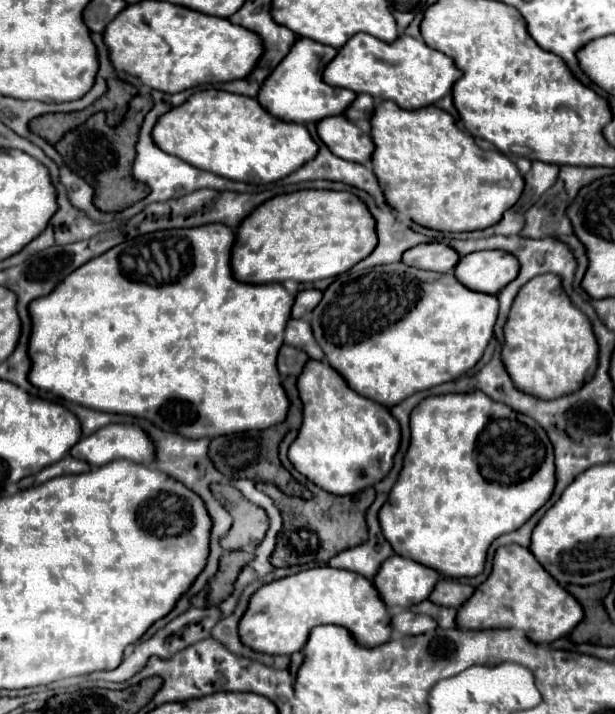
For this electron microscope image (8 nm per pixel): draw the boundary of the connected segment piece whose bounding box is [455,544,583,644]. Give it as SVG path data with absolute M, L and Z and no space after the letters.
M511 544L495 550L489 578L475 588L473 596L457 610L457 628L467 630L521 630L535 644L549 644L567 636L583 618L579 602L563 590L551 574L531 556L529 548Z

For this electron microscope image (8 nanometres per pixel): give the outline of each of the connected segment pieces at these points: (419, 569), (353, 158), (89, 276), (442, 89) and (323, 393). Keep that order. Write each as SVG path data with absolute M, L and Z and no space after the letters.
M393 554L393 558L383 562L379 574L375 574L373 586L385 606L411 608L429 598L437 578L439 574L435 570Z
M345 116L323 118L323 122L317 122L317 134L325 146L343 160L359 164L367 164L371 160L371 152L375 148L371 136L361 132Z
M205 224L197 228L179 228L179 230L159 230L151 234L143 234L135 238L135 252L133 240L127 240L107 254L93 258L91 262L83 264L75 274L69 274L47 298L35 298L31 302L31 336L29 336L29 382L35 388L53 392L55 396L81 404L91 410L107 412L107 414L127 414L133 418L145 418L151 424L159 426L163 432L183 434L185 438L215 438L223 434L235 434L239 430L265 430L273 424L279 424L287 416L289 400L281 386L281 378L277 372L277 352L283 344L283 330L291 314L293 294L289 294L283 284L243 284L237 282L231 274L229 258L235 234L223 224Z
M363 32L355 34L343 48L339 48L337 56L327 64L327 70L323 70L323 80L331 86L349 88L355 94L371 94L379 100L393 100L405 110L435 104L451 92L459 76L461 70L455 62L439 50L429 48L423 40L399 36L389 44Z
M309 360L307 366L303 366L303 374L297 380L297 390L303 402L303 424L299 428L295 442L289 446L287 452L295 470L307 476L313 484L317 484L325 492L339 496L361 492L363 488L383 480L393 466L393 456L401 440L399 424L391 416L389 408L353 392L347 386L347 382L327 362L319 362L319 360Z

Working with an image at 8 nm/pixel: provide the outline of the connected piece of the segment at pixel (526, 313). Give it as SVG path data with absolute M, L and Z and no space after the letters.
M541 274L529 280L513 300L503 326L501 360L515 388L539 400L555 400L579 390L593 378L597 366L597 340L591 322L567 298L555 274Z

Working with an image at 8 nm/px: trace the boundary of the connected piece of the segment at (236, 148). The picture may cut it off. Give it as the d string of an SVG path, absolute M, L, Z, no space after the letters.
M215 88L195 92L193 96L189 96L185 104L171 108L167 114L163 114L163 118L159 118L151 136L163 152L175 154L185 162L191 162L191 166L199 166L199 170L211 170L213 174L219 174L229 180L255 184L269 184L279 178L285 178L317 154L317 144L313 142L309 130L303 124L283 122L271 116L267 110L259 106L255 98Z

